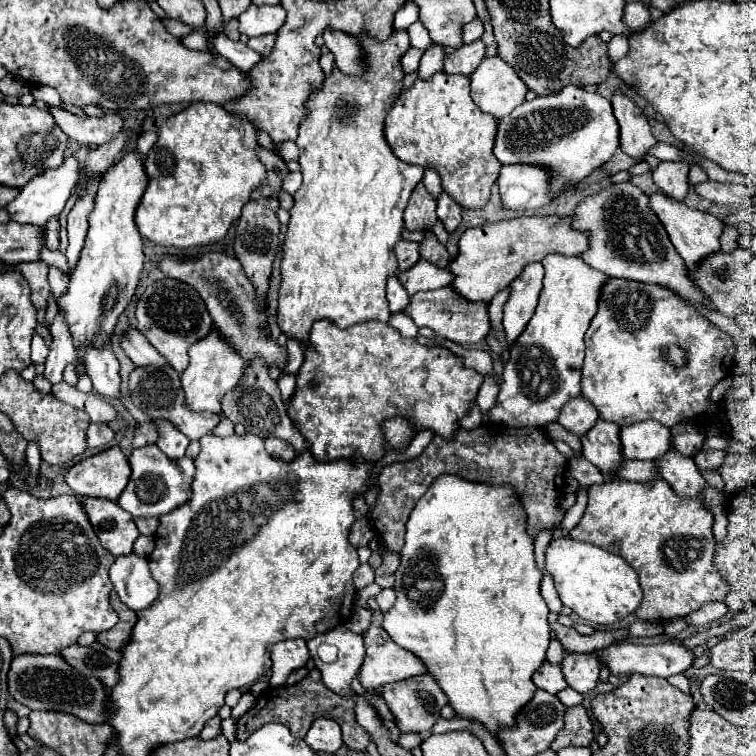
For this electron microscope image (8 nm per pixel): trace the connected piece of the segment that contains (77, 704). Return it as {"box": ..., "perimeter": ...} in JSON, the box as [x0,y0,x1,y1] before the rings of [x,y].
{"box":[8,654,106,724],"perimeter":[[[20,654],[14,656],[10,672],[8,672],[8,692],[14,700],[28,706],[30,710],[58,710],[66,714],[74,714],[84,722],[102,724],[106,722],[104,712],[104,686],[80,672],[74,672],[60,656],[44,656],[44,654]]]}

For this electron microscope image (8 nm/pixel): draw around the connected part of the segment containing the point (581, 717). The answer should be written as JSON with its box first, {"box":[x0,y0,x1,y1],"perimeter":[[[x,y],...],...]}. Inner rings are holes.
{"box":[552,706,592,750],"perimeter":[[[572,706],[572,708],[568,708],[564,720],[566,720],[566,726],[564,726],[564,730],[560,732],[560,736],[552,744],[554,750],[560,750],[564,746],[564,736],[570,736],[570,738],[572,736],[580,736],[580,740],[584,744],[588,744],[592,740],[592,722],[590,722],[588,712],[586,712],[584,706]]]}

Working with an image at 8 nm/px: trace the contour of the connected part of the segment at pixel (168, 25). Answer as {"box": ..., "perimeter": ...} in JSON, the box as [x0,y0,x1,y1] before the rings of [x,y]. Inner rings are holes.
{"box":[162,18,194,38],"perimeter":[[[165,18],[162,19],[162,22],[168,32],[177,38],[181,38],[194,30],[191,26],[184,24],[178,20]]]}

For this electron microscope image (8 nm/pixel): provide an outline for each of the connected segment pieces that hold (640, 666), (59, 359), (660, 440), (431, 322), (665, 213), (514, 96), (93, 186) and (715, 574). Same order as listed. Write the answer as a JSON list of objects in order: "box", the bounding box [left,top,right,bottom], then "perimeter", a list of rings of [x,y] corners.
[{"box":[598,642,694,678],"perimeter":[[[660,642],[660,644],[618,644],[618,646],[608,646],[608,650],[598,650],[598,658],[610,668],[612,674],[646,674],[646,676],[662,676],[668,678],[672,674],[682,674],[694,664],[694,654],[692,648],[678,644],[678,642]]]},{"box":[44,310,78,384],"perimeter":[[[60,310],[56,312],[54,316],[54,322],[50,324],[50,334],[52,334],[52,348],[50,348],[50,354],[46,358],[46,370],[44,370],[44,376],[56,384],[62,380],[62,372],[68,364],[78,366],[76,352],[74,352],[74,342],[72,342],[72,336],[70,336],[70,330],[68,330],[68,324],[66,320],[62,318],[64,314],[60,314]]]},{"box":[622,420,670,460],"perimeter":[[[644,420],[634,422],[630,426],[622,426],[622,456],[634,460],[656,460],[670,448],[670,438],[670,428],[656,420]]]},{"box":[406,286,490,346],"perimeter":[[[450,286],[438,288],[432,292],[418,292],[410,298],[410,308],[406,308],[406,314],[416,322],[416,326],[428,326],[438,332],[438,336],[452,340],[460,346],[476,344],[486,338],[490,330],[490,318],[488,318],[488,304],[470,304],[462,300]]]},{"box":[650,192,722,270],"perimeter":[[[656,192],[656,194],[650,194],[650,208],[656,212],[656,216],[662,220],[674,248],[678,250],[678,254],[682,256],[682,260],[686,262],[686,266],[690,270],[696,270],[698,264],[706,258],[706,256],[712,256],[712,252],[718,252],[720,250],[720,234],[722,234],[722,220],[708,214],[708,212],[700,212],[700,210],[694,210],[694,208],[688,208],[684,202],[678,202],[678,200],[670,200],[668,196],[662,196],[662,192]]]},{"box":[470,56,528,120],"perimeter":[[[498,56],[482,58],[480,66],[470,74],[470,86],[474,104],[496,120],[518,108],[528,92],[514,68]]]},{"box":[66,180,100,272],"perimeter":[[[92,180],[88,186],[88,194],[74,204],[74,208],[68,214],[68,248],[66,248],[66,258],[68,258],[68,268],[70,272],[76,268],[80,260],[80,250],[86,240],[86,212],[90,212],[90,204],[94,204],[94,192],[98,190],[100,180]]]},{"box":[570,478,728,622],"perimeter":[[[614,478],[588,488],[586,512],[578,526],[570,532],[570,538],[590,542],[622,556],[638,572],[644,590],[644,600],[636,616],[652,622],[666,622],[672,618],[684,618],[710,600],[724,600],[728,594],[728,584],[714,566],[716,540],[712,536],[712,524],[712,512],[704,506],[702,498],[678,496],[662,478],[654,478],[650,482],[628,482]]]}]

